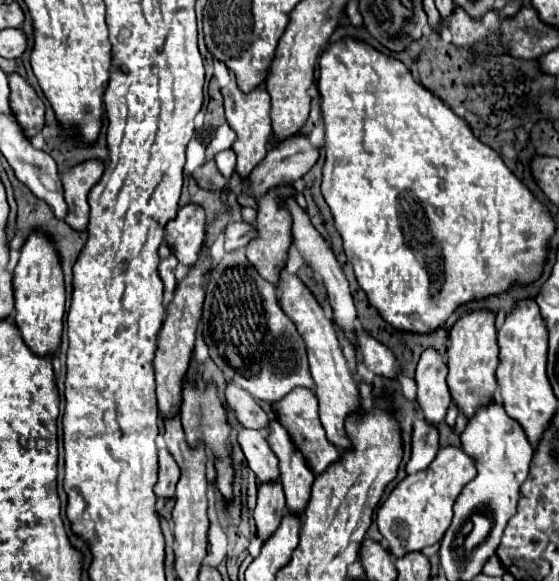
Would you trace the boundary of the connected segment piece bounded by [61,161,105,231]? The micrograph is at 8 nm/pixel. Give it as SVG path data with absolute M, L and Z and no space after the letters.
M85 161L75 165L61 177L63 183L63 199L67 203L67 217L63 219L71 229L85 231L89 221L89 205L87 193L101 179L105 171L105 163L101 161Z

